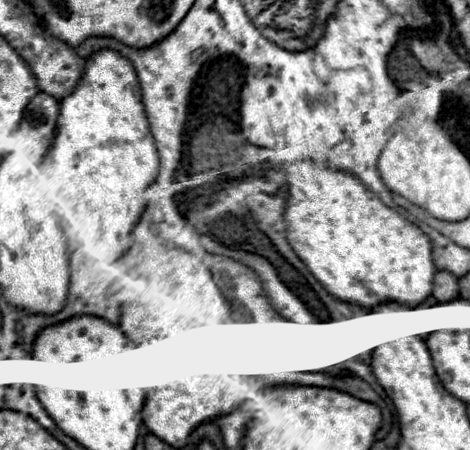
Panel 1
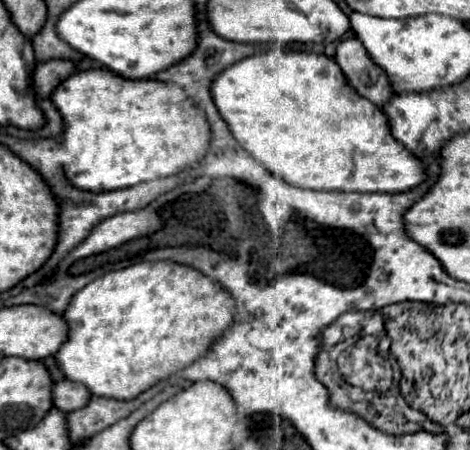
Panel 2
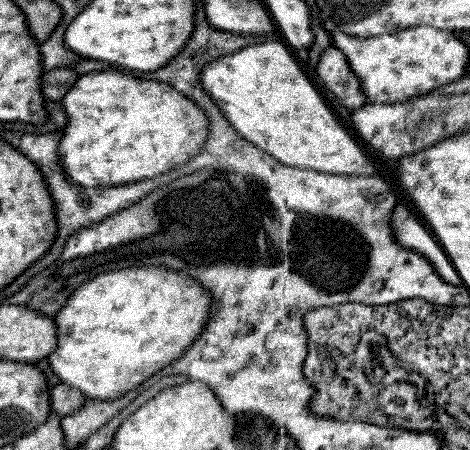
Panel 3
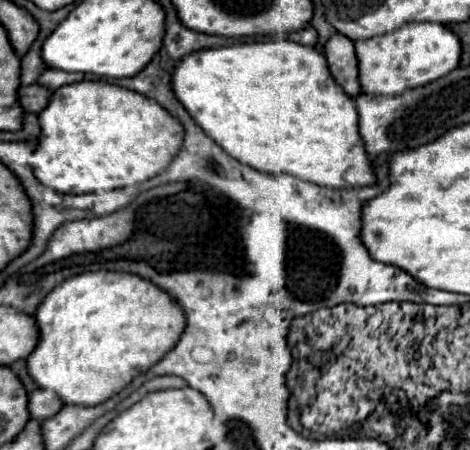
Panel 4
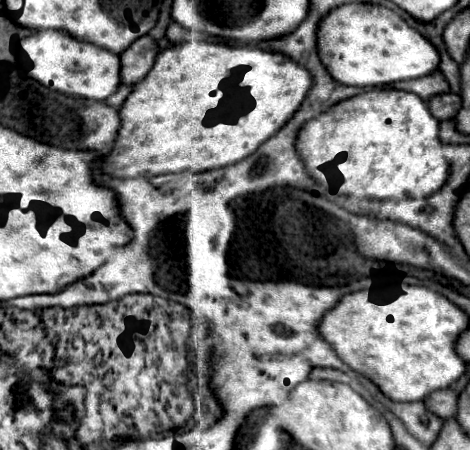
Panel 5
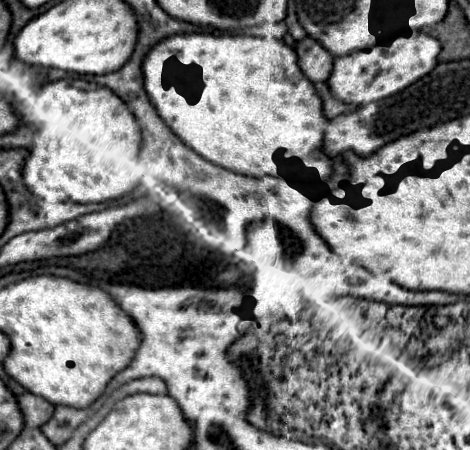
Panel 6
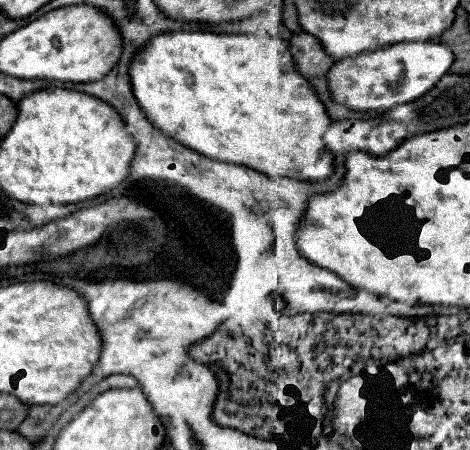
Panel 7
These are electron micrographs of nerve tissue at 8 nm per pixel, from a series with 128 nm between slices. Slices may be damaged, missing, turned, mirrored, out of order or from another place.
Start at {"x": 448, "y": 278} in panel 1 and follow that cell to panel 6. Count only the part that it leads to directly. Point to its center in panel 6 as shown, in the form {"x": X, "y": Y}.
{"x": 36, "y": 412}

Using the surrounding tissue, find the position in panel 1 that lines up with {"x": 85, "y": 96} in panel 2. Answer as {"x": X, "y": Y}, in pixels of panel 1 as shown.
{"x": 178, "y": 429}

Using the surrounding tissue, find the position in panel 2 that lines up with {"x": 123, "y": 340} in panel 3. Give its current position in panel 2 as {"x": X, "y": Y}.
{"x": 119, "y": 339}

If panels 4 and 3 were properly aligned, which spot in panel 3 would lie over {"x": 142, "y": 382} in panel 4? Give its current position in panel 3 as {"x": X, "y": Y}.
{"x": 143, "y": 379}

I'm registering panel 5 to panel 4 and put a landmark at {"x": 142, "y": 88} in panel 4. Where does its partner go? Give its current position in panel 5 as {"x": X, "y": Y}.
{"x": 322, "y": 95}

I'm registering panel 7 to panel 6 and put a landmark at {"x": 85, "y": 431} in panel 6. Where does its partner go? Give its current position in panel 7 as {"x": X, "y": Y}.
{"x": 71, "y": 429}

